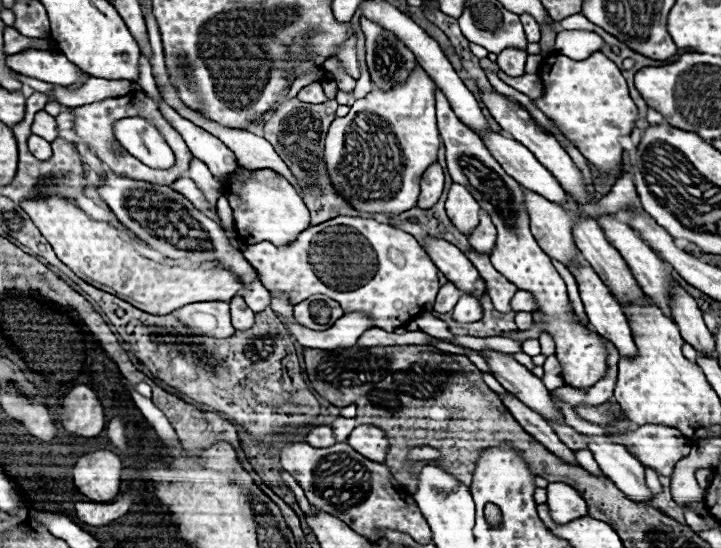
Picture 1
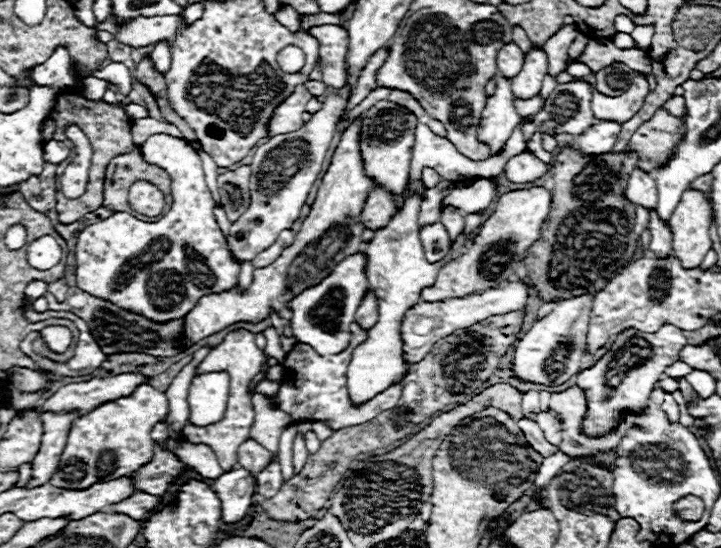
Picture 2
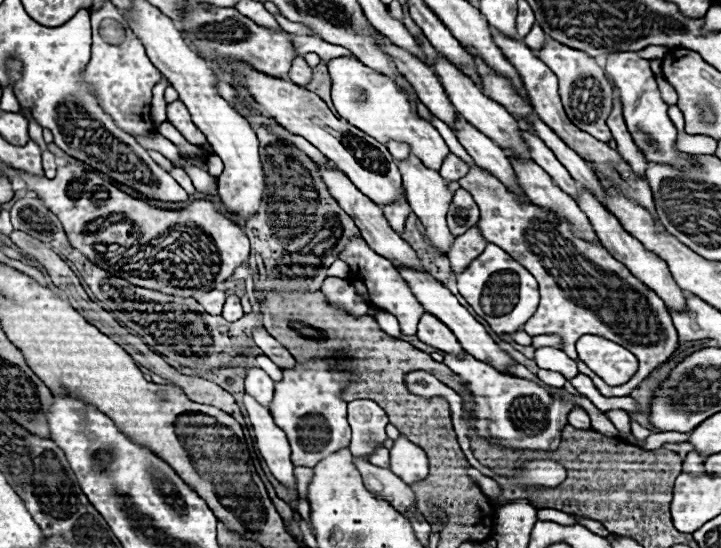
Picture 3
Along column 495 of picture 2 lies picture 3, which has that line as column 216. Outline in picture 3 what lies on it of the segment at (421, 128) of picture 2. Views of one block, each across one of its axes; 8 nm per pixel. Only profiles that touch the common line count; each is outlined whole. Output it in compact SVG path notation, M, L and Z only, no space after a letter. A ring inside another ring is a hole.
M210 155L207 157L205 165L207 167L207 171L210 175L214 177L218 177L223 171L223 162L216 155Z

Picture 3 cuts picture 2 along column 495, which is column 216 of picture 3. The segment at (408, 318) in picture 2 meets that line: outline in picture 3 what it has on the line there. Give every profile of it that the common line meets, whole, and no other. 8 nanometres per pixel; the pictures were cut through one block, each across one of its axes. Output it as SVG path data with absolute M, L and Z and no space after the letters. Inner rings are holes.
M210 290L210 292L202 294L198 302L204 306L204 310L208 314L214 314L216 316L216 314L220 314L220 310L224 306L224 300L226 300L226 294L222 290Z

